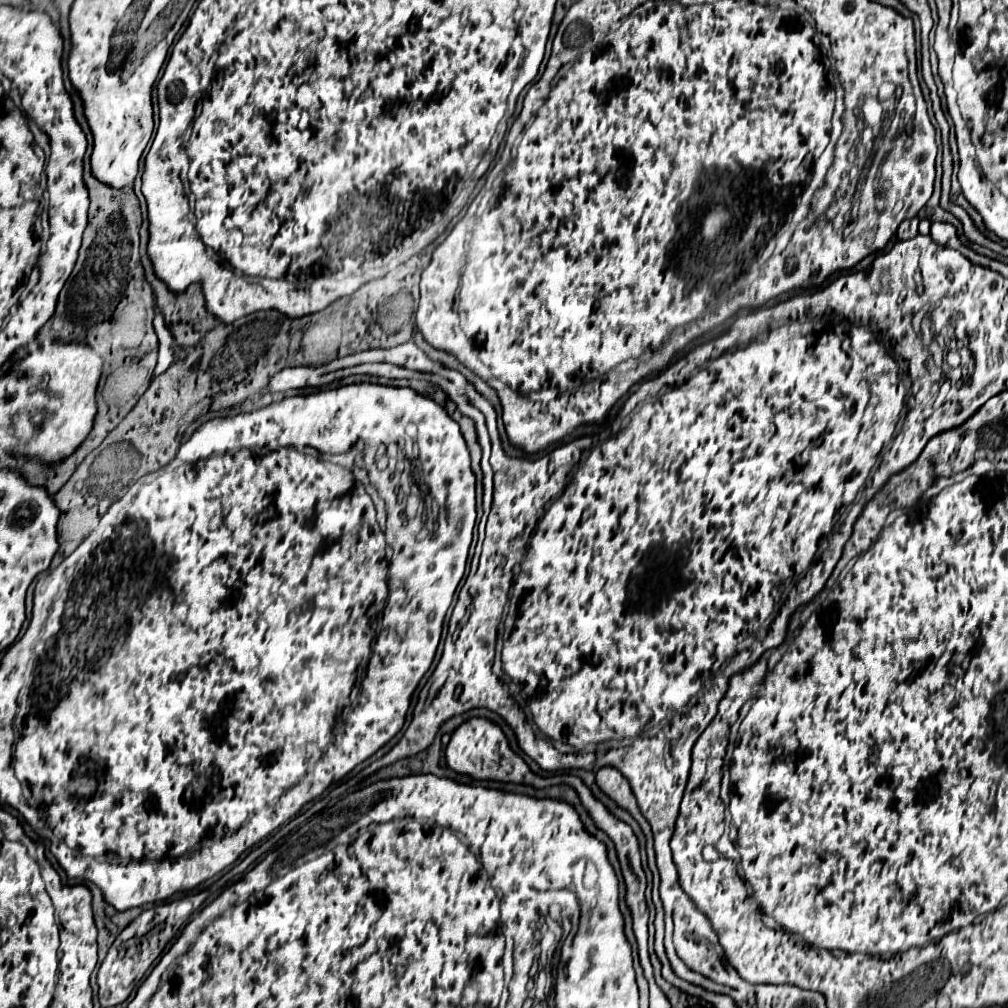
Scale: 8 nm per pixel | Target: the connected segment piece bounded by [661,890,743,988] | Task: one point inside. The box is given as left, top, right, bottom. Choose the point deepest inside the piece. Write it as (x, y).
(696, 943)

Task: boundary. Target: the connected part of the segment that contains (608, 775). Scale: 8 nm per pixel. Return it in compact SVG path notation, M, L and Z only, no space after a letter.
M603 766L597 772L597 784L611 800L615 800L621 808L631 812L631 786L629 780L617 768Z

